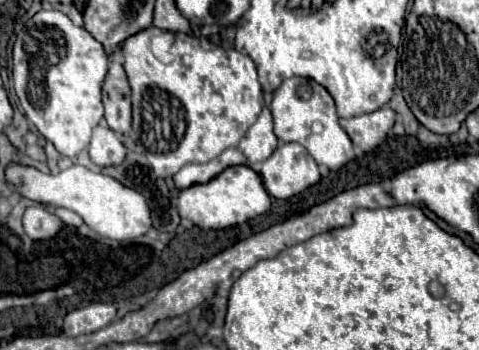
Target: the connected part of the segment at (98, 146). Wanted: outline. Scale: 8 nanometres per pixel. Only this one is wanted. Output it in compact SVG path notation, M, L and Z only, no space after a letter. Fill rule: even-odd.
M98 125L90 141L90 159L100 167L110 167L122 163L124 157L126 147L122 145L120 137L114 131L110 131L110 127Z

